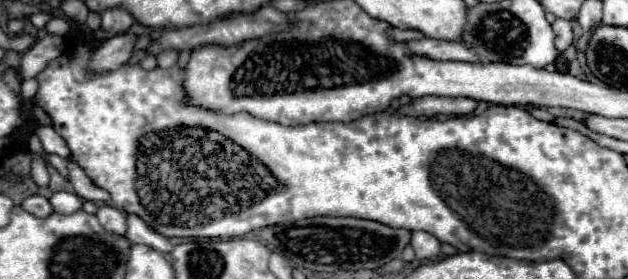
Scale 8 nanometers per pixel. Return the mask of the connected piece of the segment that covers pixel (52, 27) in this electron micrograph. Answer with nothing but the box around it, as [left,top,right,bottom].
[44,17,71,36]

